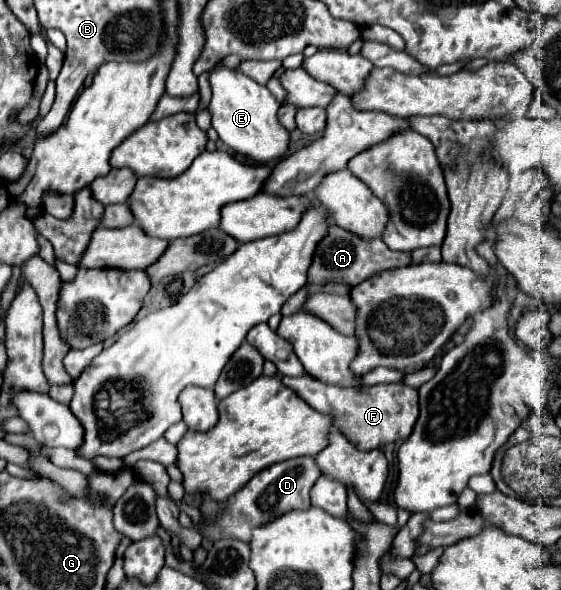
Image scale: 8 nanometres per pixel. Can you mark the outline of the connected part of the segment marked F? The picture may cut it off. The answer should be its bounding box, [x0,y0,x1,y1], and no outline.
[283,376,417,450]

